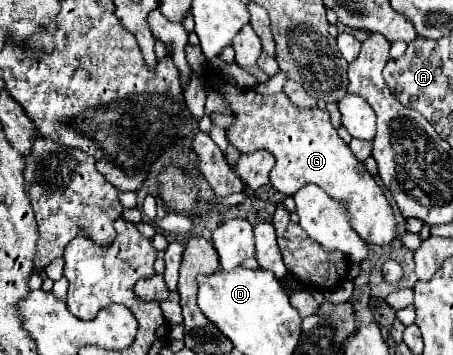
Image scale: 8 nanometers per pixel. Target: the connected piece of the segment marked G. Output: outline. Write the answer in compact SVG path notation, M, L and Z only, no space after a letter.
M207 65L205 83L209 89L221 93L221 97L229 103L235 123L227 127L227 139L239 153L253 153L257 149L267 149L275 157L275 167L269 173L269 185L283 193L297 193L305 183L319 185L329 197L345 203L349 213L351 229L371 245L389 245L397 239L393 209L387 203L383 189L375 183L373 175L369 175L363 167L363 161L355 159L347 143L343 143L337 131L331 127L329 113L325 109L305 107L297 109L287 95L261 95L253 89L239 89L233 77L223 77L223 73L213 73Z

